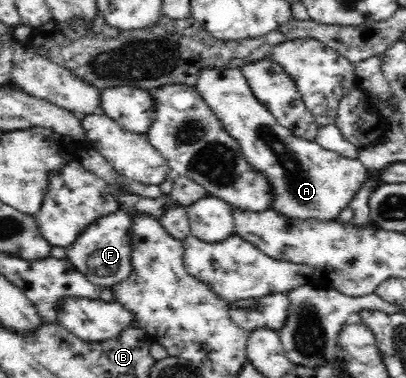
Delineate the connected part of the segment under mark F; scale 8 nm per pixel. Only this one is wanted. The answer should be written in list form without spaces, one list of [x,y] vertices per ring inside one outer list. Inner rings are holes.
[[[119,209],[99,217],[82,230],[65,251],[73,267],[91,283],[111,288],[131,273],[131,216]]]

